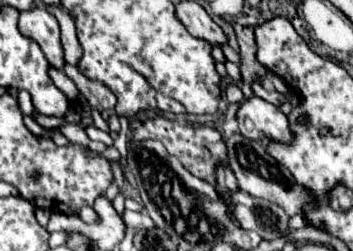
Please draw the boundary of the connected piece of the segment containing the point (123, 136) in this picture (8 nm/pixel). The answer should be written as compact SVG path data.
M119 117L121 130L118 132L119 137L114 140L113 146L119 151L124 158L127 157L128 149L128 132L130 121L125 117Z

